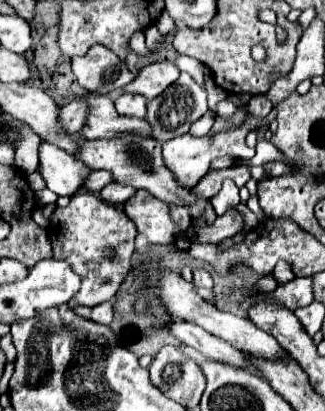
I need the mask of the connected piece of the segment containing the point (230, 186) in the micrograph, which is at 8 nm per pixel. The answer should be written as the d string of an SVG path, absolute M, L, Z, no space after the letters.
M226 179L226 181L222 183L220 193L212 197L212 207L214 207L216 215L224 215L228 209L232 209L232 207L238 205L238 203L240 203L238 187L236 187L230 179Z

